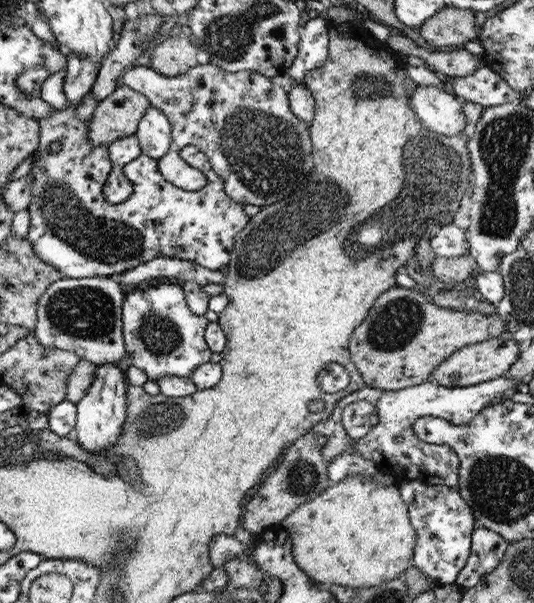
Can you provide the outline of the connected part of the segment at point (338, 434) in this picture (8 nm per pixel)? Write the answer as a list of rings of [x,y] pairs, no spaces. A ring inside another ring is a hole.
[[[501,376],[488,382],[483,382],[469,387],[443,387],[433,381],[420,383],[416,386],[406,387],[395,391],[385,391],[375,387],[363,386],[359,391],[346,395],[336,404],[331,418],[325,422],[317,423],[305,434],[321,435],[327,438],[323,447],[323,463],[327,468],[337,456],[345,453],[357,453],[367,463],[373,463],[379,472],[391,474],[397,483],[422,482],[429,486],[457,487],[460,483],[460,458],[457,452],[449,445],[431,444],[421,441],[413,431],[413,424],[417,419],[433,416],[453,423],[453,426],[464,426],[471,422],[489,403],[503,400],[514,392],[517,379]],[[354,402],[370,402],[377,411],[378,422],[363,437],[349,437],[342,425],[346,405]]]

